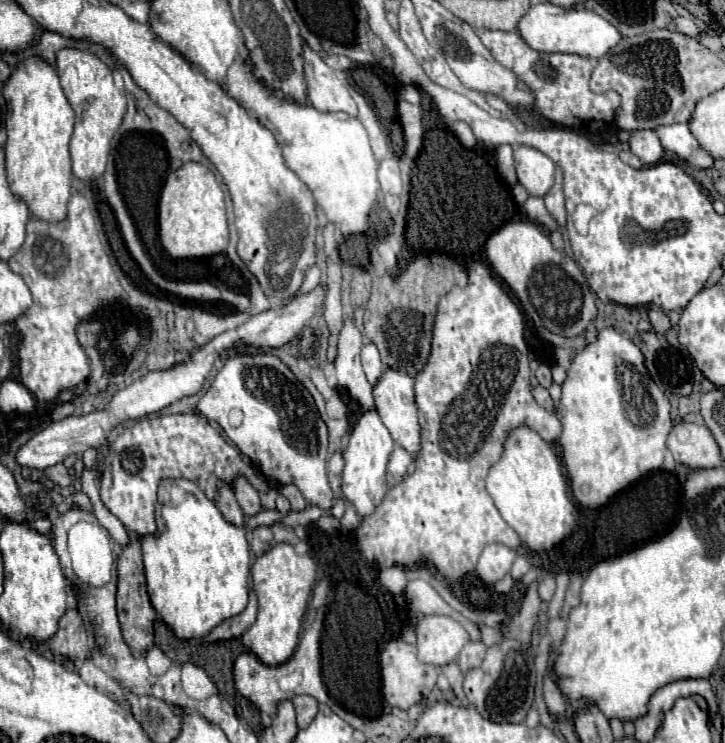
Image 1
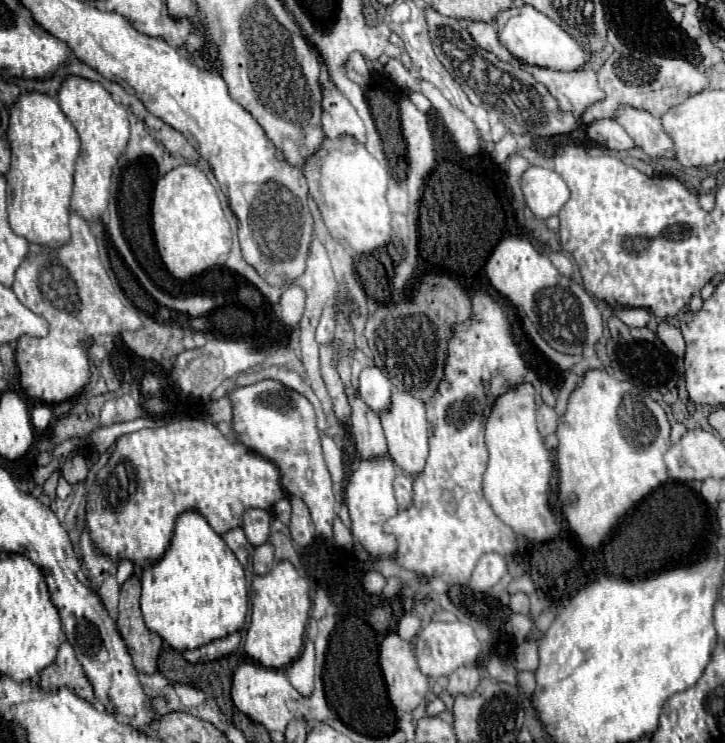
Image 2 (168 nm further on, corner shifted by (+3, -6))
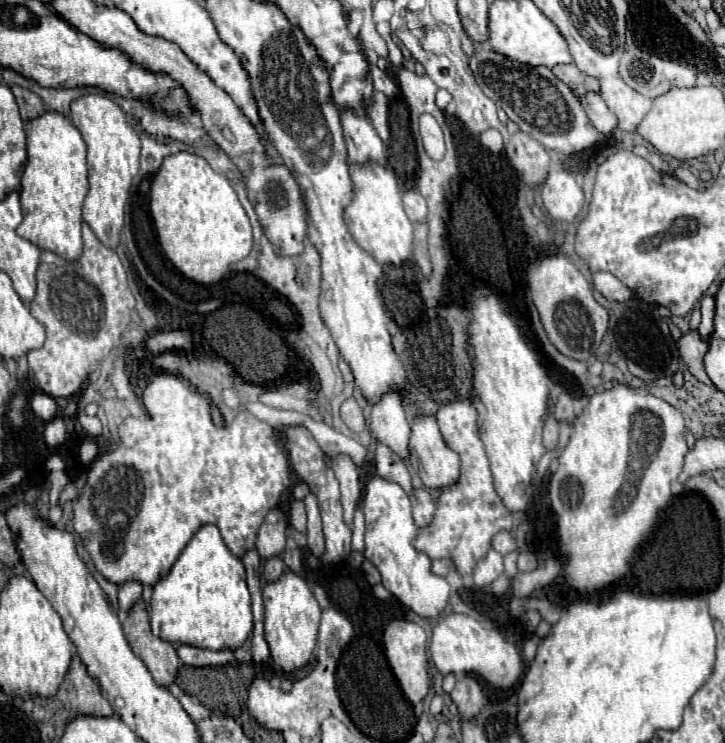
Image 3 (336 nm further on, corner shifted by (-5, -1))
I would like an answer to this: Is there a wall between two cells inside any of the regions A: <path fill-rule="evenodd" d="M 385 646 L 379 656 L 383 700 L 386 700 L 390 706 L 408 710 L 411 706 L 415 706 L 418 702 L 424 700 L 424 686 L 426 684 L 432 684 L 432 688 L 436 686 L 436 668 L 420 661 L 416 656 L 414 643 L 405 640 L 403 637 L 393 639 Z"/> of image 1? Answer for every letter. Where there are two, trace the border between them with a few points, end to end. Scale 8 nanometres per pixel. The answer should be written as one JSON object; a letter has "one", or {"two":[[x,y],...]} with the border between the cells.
{"A":"one"}

